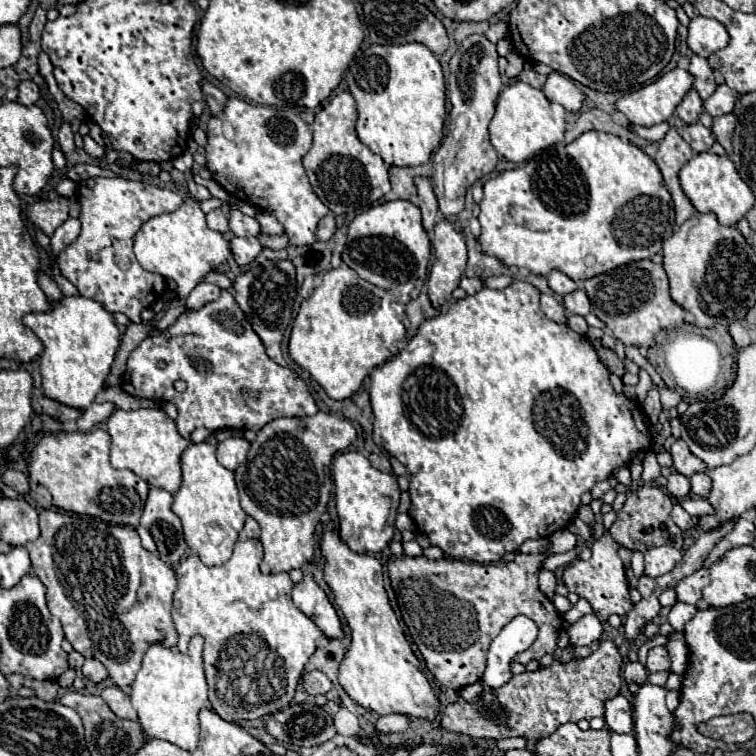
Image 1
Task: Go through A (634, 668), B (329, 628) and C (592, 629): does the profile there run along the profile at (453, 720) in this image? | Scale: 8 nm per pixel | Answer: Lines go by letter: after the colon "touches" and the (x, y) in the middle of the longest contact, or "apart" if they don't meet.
A: touches (621, 669)
B: apart
C: touches (562, 661)

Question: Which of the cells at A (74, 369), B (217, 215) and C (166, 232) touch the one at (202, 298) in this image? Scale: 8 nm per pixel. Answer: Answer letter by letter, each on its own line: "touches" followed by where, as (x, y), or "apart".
A: apart
B: apart
C: touches (190, 292)

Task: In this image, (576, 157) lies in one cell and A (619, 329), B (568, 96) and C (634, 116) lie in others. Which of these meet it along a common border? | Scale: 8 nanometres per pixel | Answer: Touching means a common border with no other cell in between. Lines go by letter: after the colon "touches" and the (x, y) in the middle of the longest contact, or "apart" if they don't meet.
A: touches (615, 267)
B: apart
C: apart

